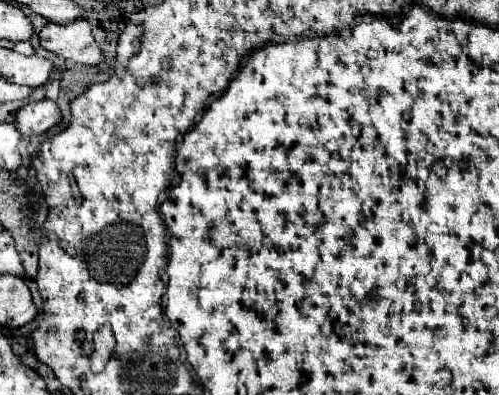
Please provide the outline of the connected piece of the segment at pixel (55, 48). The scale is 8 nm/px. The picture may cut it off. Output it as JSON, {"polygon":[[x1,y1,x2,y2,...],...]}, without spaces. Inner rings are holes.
{"polygon":[[79,19,71,25,47,23,39,33,39,43,47,51,75,63,99,65,103,61,103,51,93,37,91,25,85,19]]}

